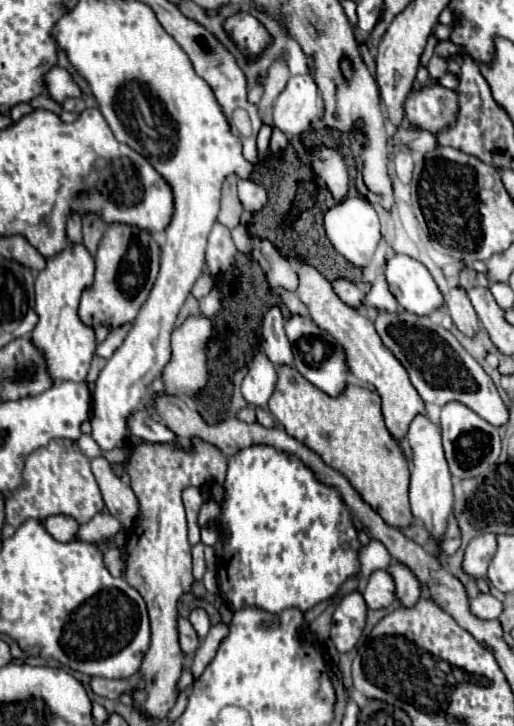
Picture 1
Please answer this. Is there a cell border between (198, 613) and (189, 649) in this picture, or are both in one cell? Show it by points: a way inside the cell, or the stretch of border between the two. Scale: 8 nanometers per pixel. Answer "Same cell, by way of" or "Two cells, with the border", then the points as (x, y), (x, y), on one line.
Two cells, with the border (188, 619), (189, 622), (191, 622), (191, 624), (193, 625), (193, 628), (197, 631), (197, 634), (199, 635), (199, 638), (202, 641)

